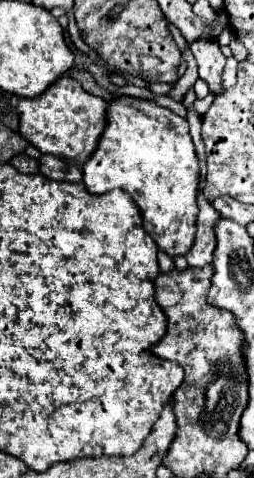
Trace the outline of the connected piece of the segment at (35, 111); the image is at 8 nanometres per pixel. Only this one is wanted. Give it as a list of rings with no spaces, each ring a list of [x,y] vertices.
[[[62,75],[38,97],[20,99],[18,115],[20,135],[26,141],[30,141],[42,153],[50,153],[54,157],[62,157],[68,163],[82,165],[96,149],[96,143],[106,127],[106,101],[86,93],[70,75]]]

